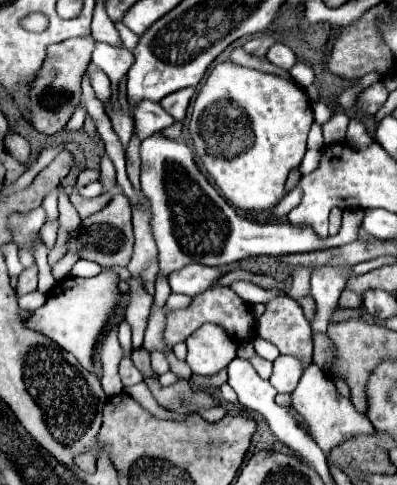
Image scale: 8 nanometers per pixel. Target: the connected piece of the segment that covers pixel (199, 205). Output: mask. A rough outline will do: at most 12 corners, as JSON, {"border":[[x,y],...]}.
{"border":[[184,142],[140,146],[160,274],[224,266],[358,238],[256,224],[214,190]]}

